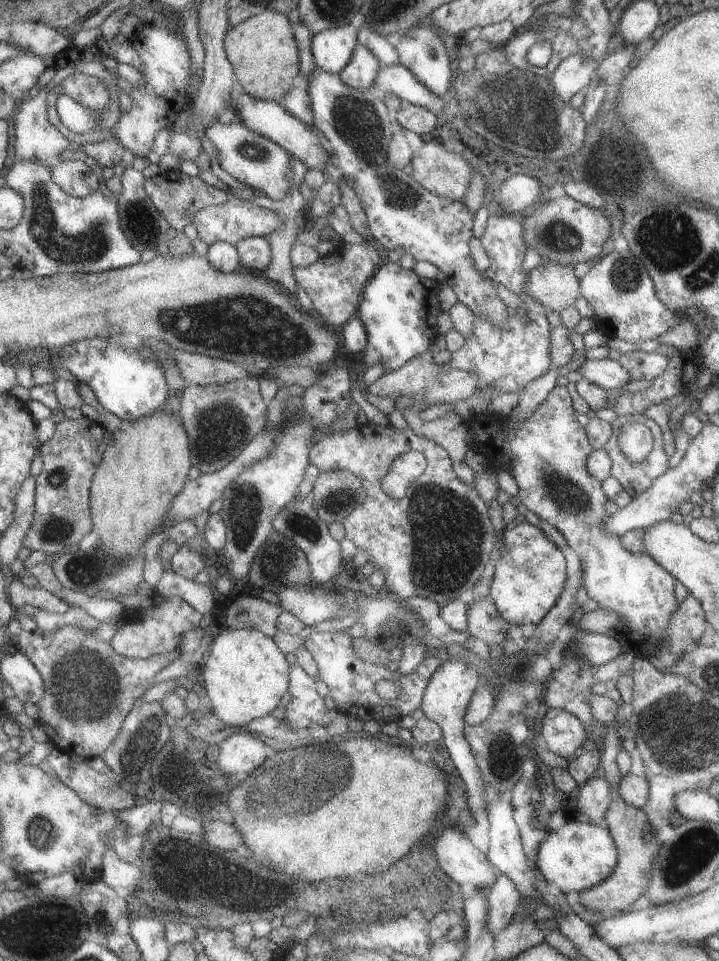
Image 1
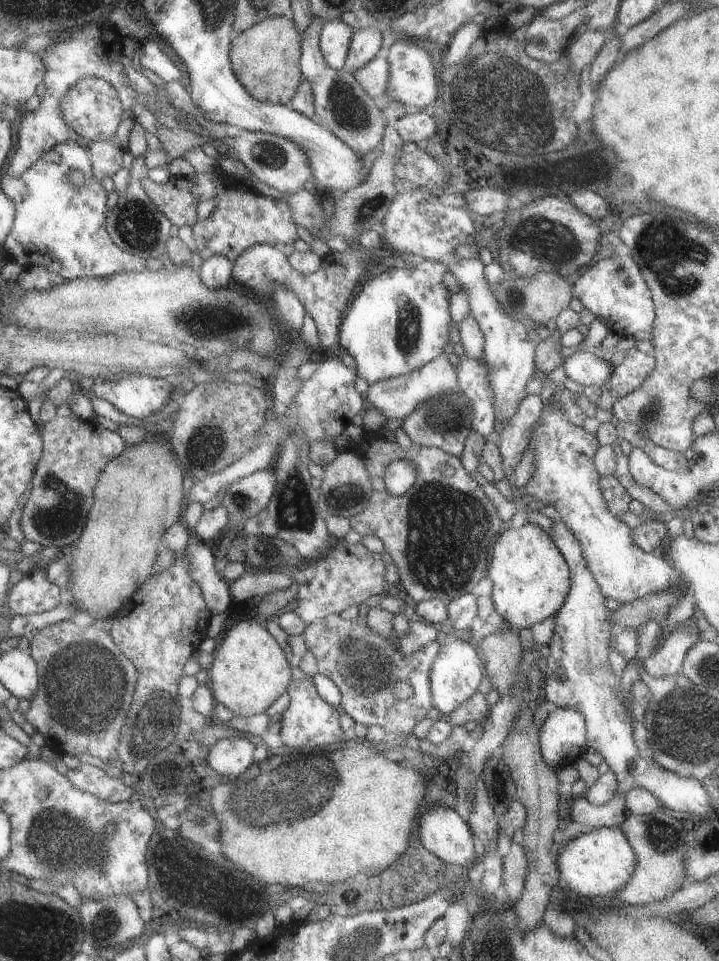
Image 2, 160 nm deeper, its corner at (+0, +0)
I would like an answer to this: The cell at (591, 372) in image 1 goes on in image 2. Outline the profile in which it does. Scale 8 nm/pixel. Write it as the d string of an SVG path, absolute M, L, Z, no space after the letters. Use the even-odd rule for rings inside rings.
M570 351L560 364L566 378L580 385L593 385L605 388L613 366L588 351Z

